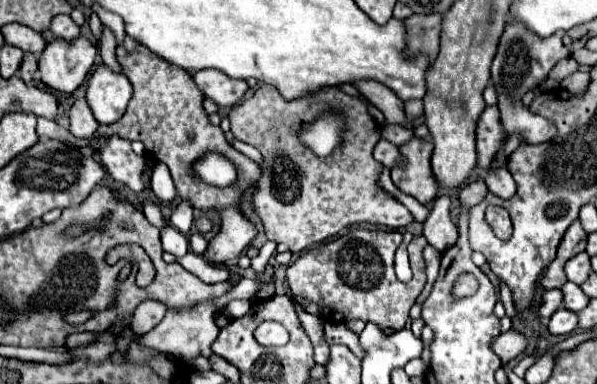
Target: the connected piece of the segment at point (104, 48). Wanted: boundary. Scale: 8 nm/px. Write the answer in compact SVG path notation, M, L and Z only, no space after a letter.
M102 25L102 37L100 37L100 43L98 43L100 57L102 57L102 61L104 61L112 71L122 71L120 65L118 65L118 61L116 61L116 53L114 53L116 45L118 45L118 43L116 43L116 39L114 39L114 33L112 33L106 25Z

